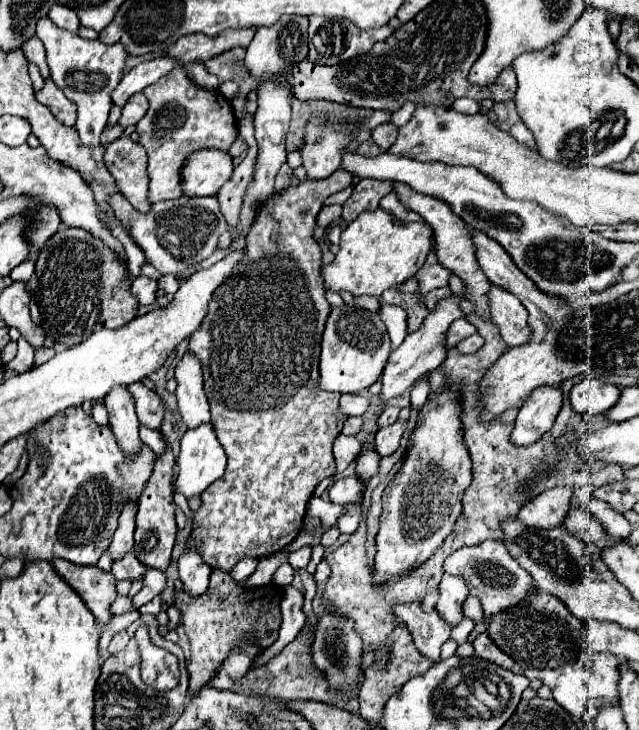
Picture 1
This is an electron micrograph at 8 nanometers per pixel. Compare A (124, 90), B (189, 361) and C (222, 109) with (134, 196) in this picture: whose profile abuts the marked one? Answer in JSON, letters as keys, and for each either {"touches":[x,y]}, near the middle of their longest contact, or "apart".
{"A":"apart","B":"apart","C":{"touches":[147,171]}}

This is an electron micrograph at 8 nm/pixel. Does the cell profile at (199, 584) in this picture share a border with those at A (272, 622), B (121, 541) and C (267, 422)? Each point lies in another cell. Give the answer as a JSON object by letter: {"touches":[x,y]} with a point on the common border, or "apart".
{"A":{"touches":[203,592]},"B":"apart","C":{"touches":[201,557]}}

